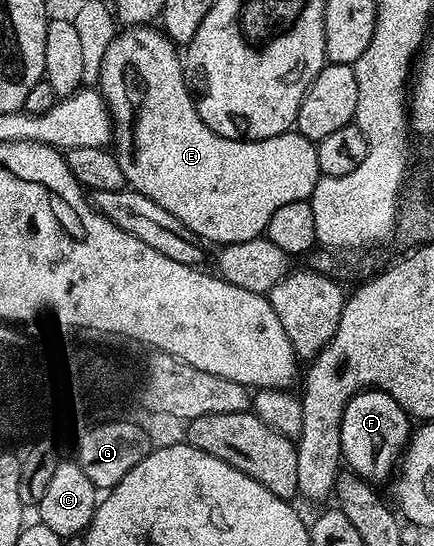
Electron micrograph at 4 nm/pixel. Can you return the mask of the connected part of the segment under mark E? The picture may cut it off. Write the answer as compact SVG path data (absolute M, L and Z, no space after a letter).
M147 24L121 28L110 47L106 47L100 68L98 88L112 116L114 152L127 188L154 199L162 211L170 211L174 219L186 223L201 242L213 241L213 246L219 247L261 236L278 207L311 198L322 175L315 144L295 131L261 141L235 141L210 131L198 115L194 93L192 97L188 90L176 42L159 28L152 28L156 27Z

